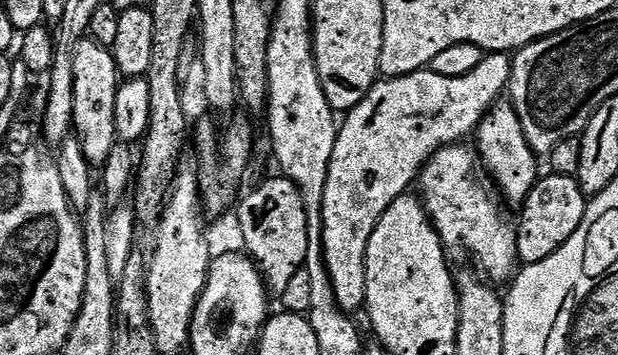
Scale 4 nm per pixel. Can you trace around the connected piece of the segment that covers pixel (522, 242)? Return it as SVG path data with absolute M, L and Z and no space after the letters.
M552 172L538 177L536 183L530 188L528 196L519 206L521 219L516 219L515 229L517 232L517 256L525 266L539 264L547 260L571 236L575 236L575 228L585 215L587 205L587 195L581 190L581 185L577 183L576 177L567 174L555 174Z

